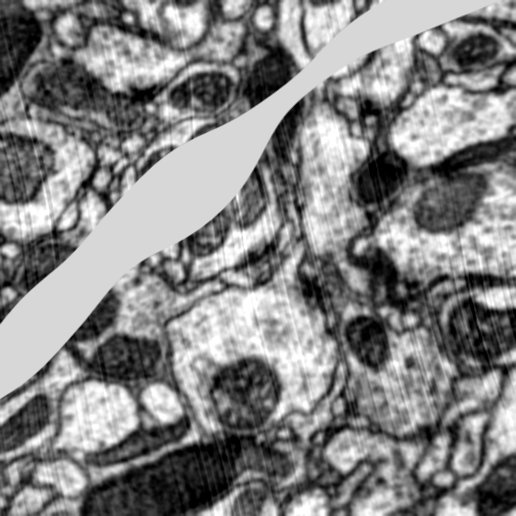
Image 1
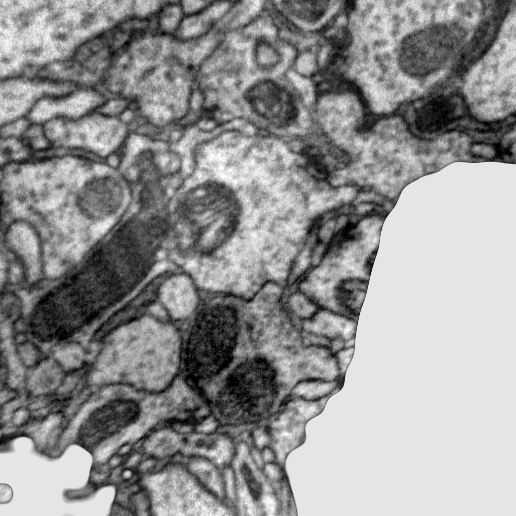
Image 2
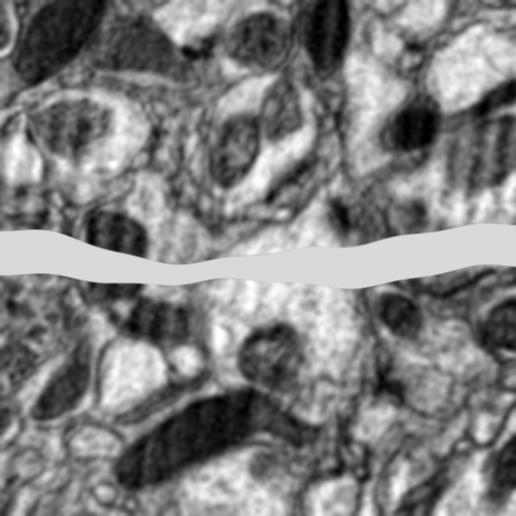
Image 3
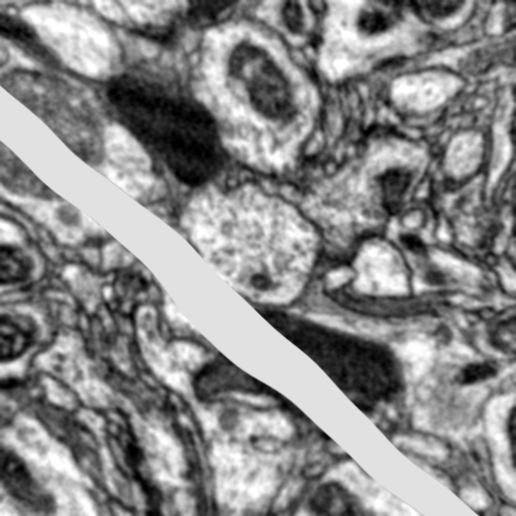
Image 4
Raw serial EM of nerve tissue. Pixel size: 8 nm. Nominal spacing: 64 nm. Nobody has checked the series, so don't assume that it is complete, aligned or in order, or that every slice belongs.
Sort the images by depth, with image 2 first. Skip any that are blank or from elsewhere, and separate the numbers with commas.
2, 1, 3, 4

